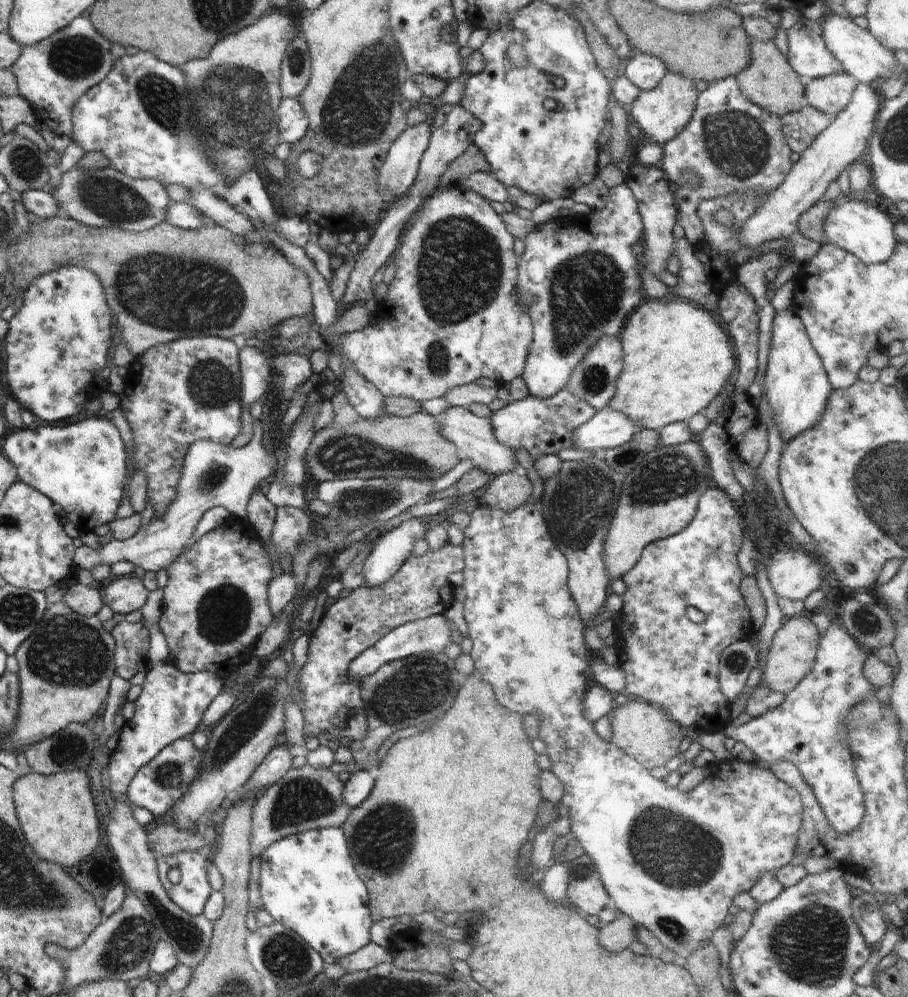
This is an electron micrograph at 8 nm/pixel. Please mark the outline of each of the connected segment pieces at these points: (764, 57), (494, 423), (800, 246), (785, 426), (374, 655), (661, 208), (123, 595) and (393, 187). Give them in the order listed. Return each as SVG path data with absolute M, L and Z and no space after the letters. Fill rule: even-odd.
M751 38L749 51L751 57L748 66L735 76L740 92L750 102L779 117L800 110L805 105L805 86L801 83L799 74L790 66L787 57L782 54L774 41Z
M568 388L547 399L528 395L519 401L510 400L502 408L491 414L489 418L494 438L509 447L512 451L524 448L534 459L544 455L556 455L564 448L573 446L573 432L581 424L594 416L594 410L585 400L578 398Z
M858 82L851 101L843 105L841 111L831 123L812 141L812 144L794 159L790 172L784 177L782 184L770 192L768 200L743 222L736 230L736 239L744 246L756 247L767 240L789 238L791 247L788 251L798 264L807 263L818 251L820 244L803 237L799 233L799 218L811 206L814 206L832 181L852 164L869 145L874 132L875 120L878 118L882 100L876 90L876 84Z
M792 308L775 311L765 382L766 396L774 412L774 422L784 443L819 422L833 388L802 319Z
M445 614L432 615L419 621L409 622L390 630L382 635L370 648L367 648L360 656L350 663L347 675L357 681L374 674L385 662L401 659L410 655L423 652L439 653L450 644L450 634L454 630L454 624L448 620Z
M636 164L628 169L624 174L624 183L626 183L633 192L633 197L637 200L638 210L642 217L644 227L644 240L646 249L640 256L640 268L648 270L656 278L659 278L660 272L666 270L666 259L673 257L672 228L678 222L677 204L675 203L674 190L672 184L665 177L662 168L652 165Z
M134 576L117 577L112 584L104 588L103 604L108 605L114 613L127 615L140 610L146 602L148 590L142 579Z
M431 118L408 128L392 143L382 163L377 184L386 207L406 196L415 181L434 127Z

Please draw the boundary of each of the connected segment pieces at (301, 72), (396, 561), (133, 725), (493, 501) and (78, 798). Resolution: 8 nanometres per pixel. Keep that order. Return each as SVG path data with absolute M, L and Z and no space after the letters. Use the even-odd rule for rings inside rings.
M298 33L288 44L282 57L279 85L283 97L297 97L308 84L311 73L309 46Z
M412 517L372 540L363 574L367 587L377 587L392 578L412 555L414 542L425 539L429 518Z
M166 664L155 666L146 673L146 678L141 685L142 692L138 699L132 703L131 716L118 727L118 744L110 754L110 795L115 801L127 800L129 784L145 764L152 762L165 747L168 747L176 739L194 733L196 726L202 720L204 710L210 706L210 702L220 692L223 692L223 682L223 678L208 671L183 673L181 669L176 670L176 666L166 666Z
M521 470L506 471L491 478L482 490L484 503L493 509L511 513L531 501L532 483Z
M82 769L50 776L34 773L18 777L18 788L14 788L14 800L18 800L17 815L22 816L21 827L26 828L30 844L42 852L42 860L72 868L86 860L98 846L98 818L88 786L90 780Z

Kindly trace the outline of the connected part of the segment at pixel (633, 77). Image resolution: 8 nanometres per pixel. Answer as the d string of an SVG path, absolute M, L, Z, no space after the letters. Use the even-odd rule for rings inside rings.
M634 50L631 54L624 70L628 80L641 91L656 88L667 72L665 64L659 57L647 55L638 50Z

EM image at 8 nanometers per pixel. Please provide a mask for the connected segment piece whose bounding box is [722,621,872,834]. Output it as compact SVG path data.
M833 621L833 625L828 629L826 635L822 635L819 638L817 655L815 656L815 665L812 667L812 670L790 691L785 694L785 701L783 701L780 706L771 711L766 712L759 717L754 717L753 719L744 711L741 712L740 722L746 722L739 726L733 726L730 722L728 726L722 728L722 732L726 736L730 737L734 741L740 741L742 744L746 745L746 748L750 748L754 752L757 761L767 762L771 765L777 760L785 760L794 763L800 774L804 777L804 780L811 786L811 790L814 793L815 799L818 801L818 804L822 807L823 813L825 814L826 820L829 822L829 826L833 828L837 833L846 834L855 830L859 826L861 820L863 819L865 813L865 798L863 792L861 791L860 785L858 784L858 779L855 773L855 766L853 763L853 753L845 746L845 729L843 724L845 720L849 718L849 710L858 703L861 703L865 698L871 693L871 684L866 680L866 677L863 673L863 664L864 661L870 655L870 651L867 651L848 631L845 631L843 626L839 627L836 621Z

